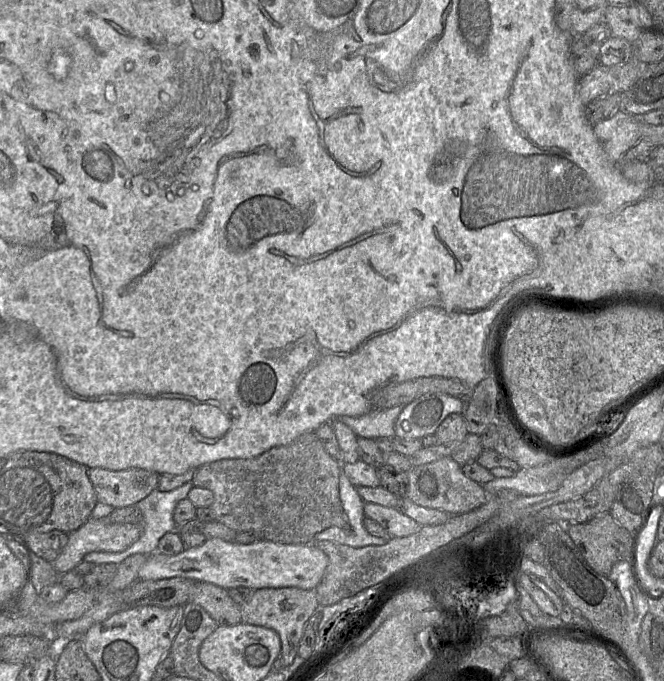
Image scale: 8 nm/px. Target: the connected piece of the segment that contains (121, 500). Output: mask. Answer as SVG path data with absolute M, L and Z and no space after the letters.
M104 468L87 469L98 502L114 509L135 506L157 489L159 475L140 468L112 471Z

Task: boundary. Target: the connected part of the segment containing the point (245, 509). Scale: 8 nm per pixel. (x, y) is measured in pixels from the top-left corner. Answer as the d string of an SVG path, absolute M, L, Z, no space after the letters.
M314 432L304 433L293 442L285 446L273 447L261 455L250 459L223 459L209 464L205 464L198 468L191 480L194 487L209 489L214 500L209 507L214 518L213 521L220 522L235 532L252 532L257 535L260 540L268 540L283 544L310 544L314 542L314 536L329 527L339 527L344 530L350 529L347 515L345 514L339 496L339 474L340 462L333 459L324 449L323 444Z

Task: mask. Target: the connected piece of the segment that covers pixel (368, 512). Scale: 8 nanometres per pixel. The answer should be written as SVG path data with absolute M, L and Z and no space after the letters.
M364 503L365 517L377 522L388 532L391 538L406 537L414 534L421 527L412 518L403 514L398 508L384 507L374 503Z

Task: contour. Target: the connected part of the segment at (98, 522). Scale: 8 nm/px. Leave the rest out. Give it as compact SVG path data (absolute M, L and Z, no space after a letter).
M89 518L77 530L68 533L67 544L52 562L58 575L72 571L90 552L121 552L142 534L141 524L111 523L108 519Z

